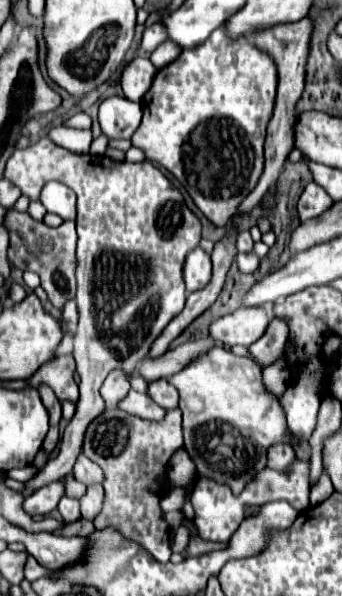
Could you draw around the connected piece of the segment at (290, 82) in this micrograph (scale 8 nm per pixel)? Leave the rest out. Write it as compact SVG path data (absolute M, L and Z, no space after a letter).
M302 18L298 22L292 24L278 24L276 28L268 28L268 32L256 32L256 36L250 36L252 44L256 44L262 52L270 54L276 62L278 73L278 85L276 92L276 106L274 106L274 114L272 120L268 124L266 133L266 146L264 146L264 156L266 156L266 166L264 172L260 176L260 182L256 184L256 188L244 198L244 202L240 204L238 212L248 212L252 210L262 196L270 190L272 184L276 184L278 174L282 172L286 158L290 154L290 150L294 148L294 120L296 114L296 100L300 98L302 90L304 90L304 66L306 66L306 58L308 58L308 44L310 44L310 34L312 34L312 22L310 18Z

